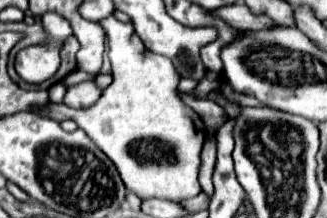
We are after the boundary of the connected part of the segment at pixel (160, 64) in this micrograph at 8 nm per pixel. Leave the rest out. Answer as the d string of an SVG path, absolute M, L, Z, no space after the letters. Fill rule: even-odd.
M111 16L111 18L105 18L101 26L105 26L105 32L109 38L109 60L113 68L111 86L103 90L103 98L99 98L95 106L75 110L65 104L57 104L55 110L49 114L49 118L57 122L67 120L67 118L75 120L77 126L85 130L89 138L111 158L125 188L135 192L139 198L163 198L163 200L181 202L181 200L197 196L201 192L197 176L199 176L199 166L201 166L201 148L205 142L205 124L193 108L185 106L179 100L177 84L181 76L177 74L169 58L151 54L143 46L141 38L135 34L131 24L123 24L115 16Z

